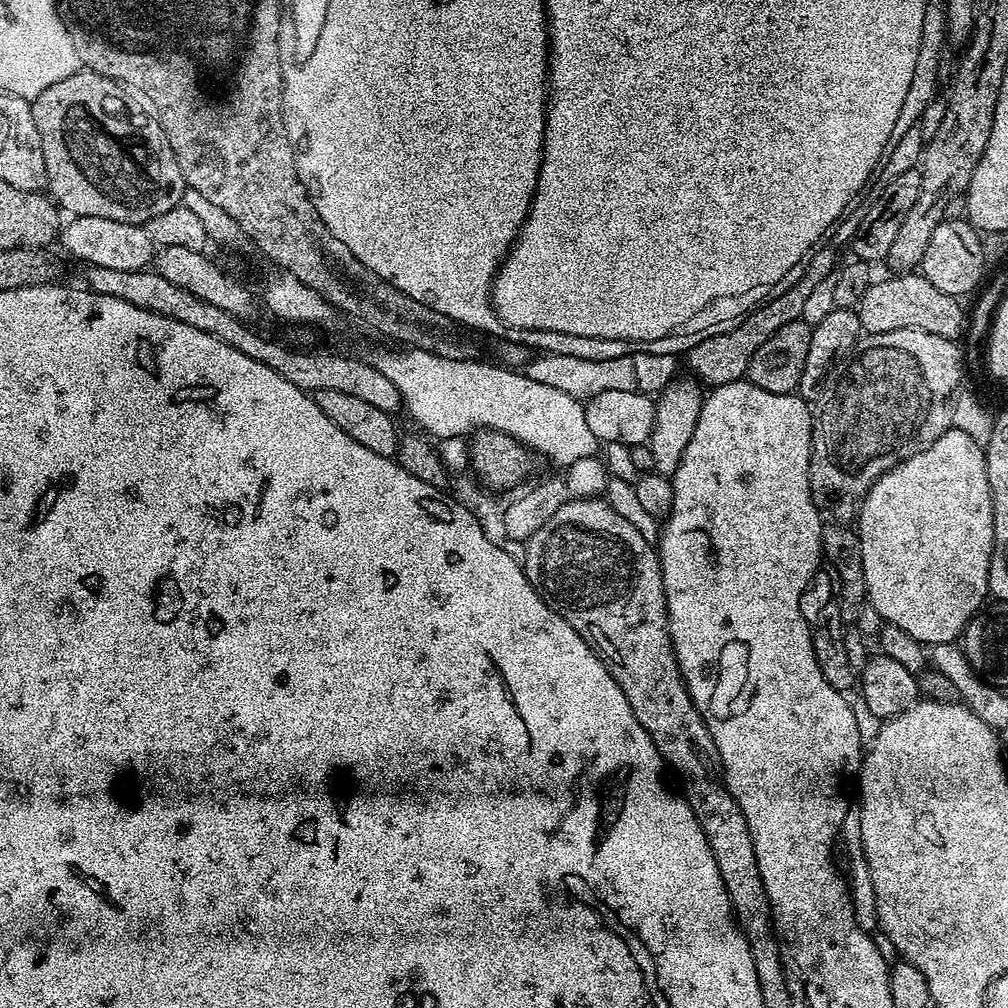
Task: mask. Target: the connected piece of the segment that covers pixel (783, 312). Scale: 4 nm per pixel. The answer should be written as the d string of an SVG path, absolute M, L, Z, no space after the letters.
M820 246L807 257L804 264L804 273L790 290L785 292L776 292L767 302L755 307L748 313L744 319L739 320L737 324L731 327L725 327L722 332L714 334L704 341L698 342L686 353L688 359L688 368L693 377L701 385L717 388L723 384L729 384L735 380L745 379L750 358L754 358L754 350L766 342L766 338L771 338L786 322L794 322L800 319L802 314L802 305L806 302L806 297L818 286L818 282L823 282L827 276L833 275L837 271L836 256L830 249Z

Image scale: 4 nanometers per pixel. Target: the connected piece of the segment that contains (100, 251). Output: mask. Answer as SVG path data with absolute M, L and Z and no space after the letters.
M72 216L61 227L58 244L61 244L76 260L82 260L86 266L97 268L106 266L106 270L130 270L143 272L153 263L154 245L147 227L130 222L114 222L114 218L94 218L93 216Z

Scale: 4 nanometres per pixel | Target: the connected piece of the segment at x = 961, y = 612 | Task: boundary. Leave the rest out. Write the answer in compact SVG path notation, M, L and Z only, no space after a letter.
M949 428L942 438L938 438L926 450L906 458L902 463L896 464L886 474L882 474L874 482L874 486L860 501L858 515L854 520L856 534L860 538L862 570L866 574L866 590L868 591L868 604L881 614L884 624L898 626L898 630L906 630L910 638L919 644L933 646L938 643L959 641L960 634L968 621L981 611L984 599L989 599L988 575L992 565L992 549L996 547L994 538L994 510L992 509L992 495L988 481L988 467L984 461L985 449L970 434L962 434L962 430Z

